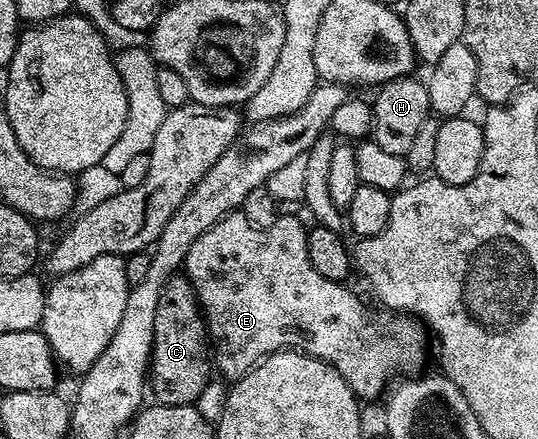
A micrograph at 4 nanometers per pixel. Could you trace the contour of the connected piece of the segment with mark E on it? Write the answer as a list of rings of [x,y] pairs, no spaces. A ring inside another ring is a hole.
[[[239,210],[230,212],[228,216],[217,221],[209,230],[205,230],[205,234],[201,234],[201,238],[197,238],[197,242],[193,242],[193,246],[189,246],[189,254],[185,258],[182,267],[182,271],[187,279],[191,281],[196,298],[199,299],[199,306],[206,319],[210,339],[213,341],[213,364],[217,369],[218,375],[224,381],[234,382],[239,380],[250,368],[256,368],[266,356],[272,356],[274,352],[290,350],[293,352],[303,352],[306,356],[315,356],[319,360],[324,360],[327,364],[332,364],[341,374],[341,378],[345,378],[345,382],[349,382],[349,386],[360,401],[375,402],[388,391],[389,385],[396,379],[395,372],[405,372],[401,374],[419,374],[424,371],[423,363],[427,360],[429,332],[416,317],[410,314],[396,314],[391,310],[379,310],[383,312],[375,313],[373,309],[366,308],[346,288],[348,286],[346,283],[330,280],[321,274],[317,274],[317,270],[313,270],[313,262],[309,262],[308,229],[306,227],[303,228],[302,222],[297,217],[283,216],[276,224],[271,224],[268,228],[258,228],[257,225],[251,224],[249,217],[242,216],[243,214]]]

